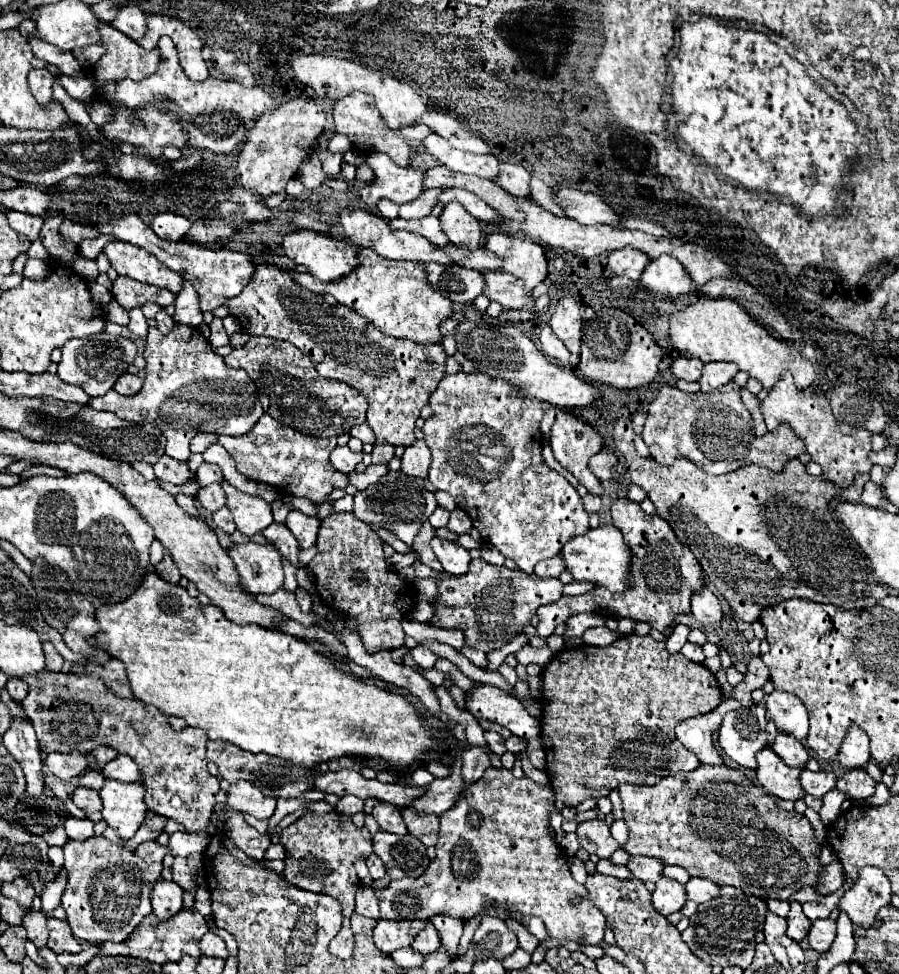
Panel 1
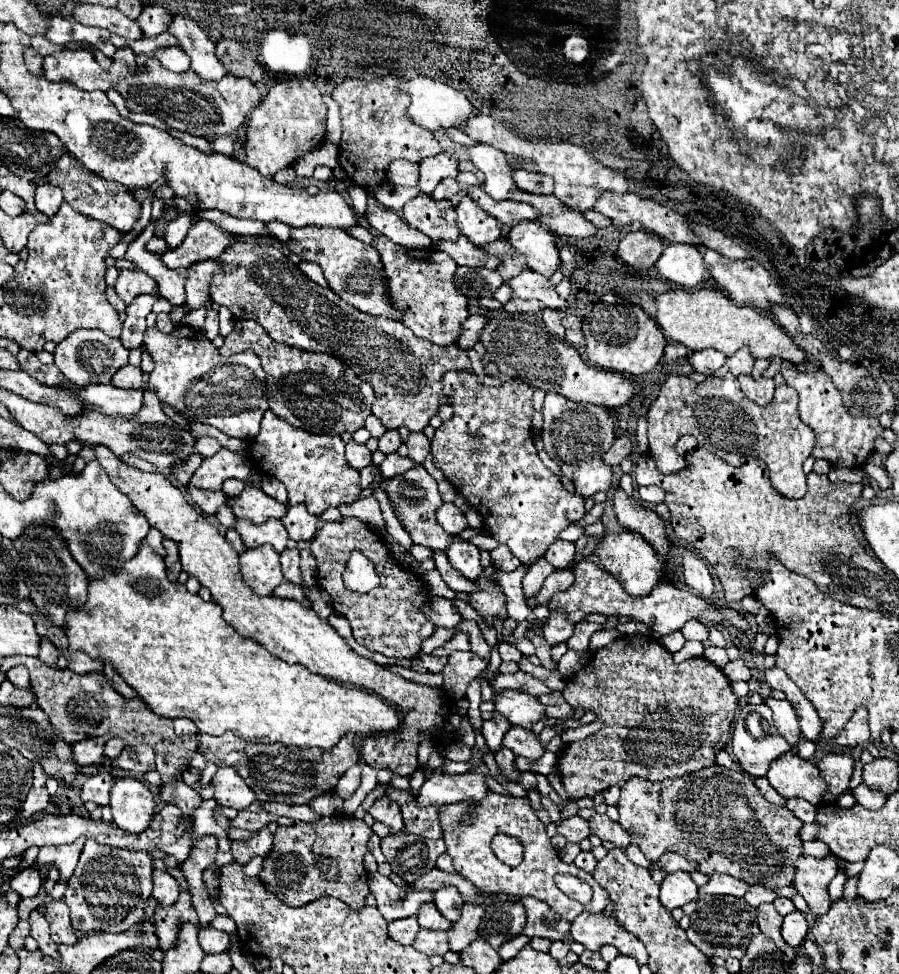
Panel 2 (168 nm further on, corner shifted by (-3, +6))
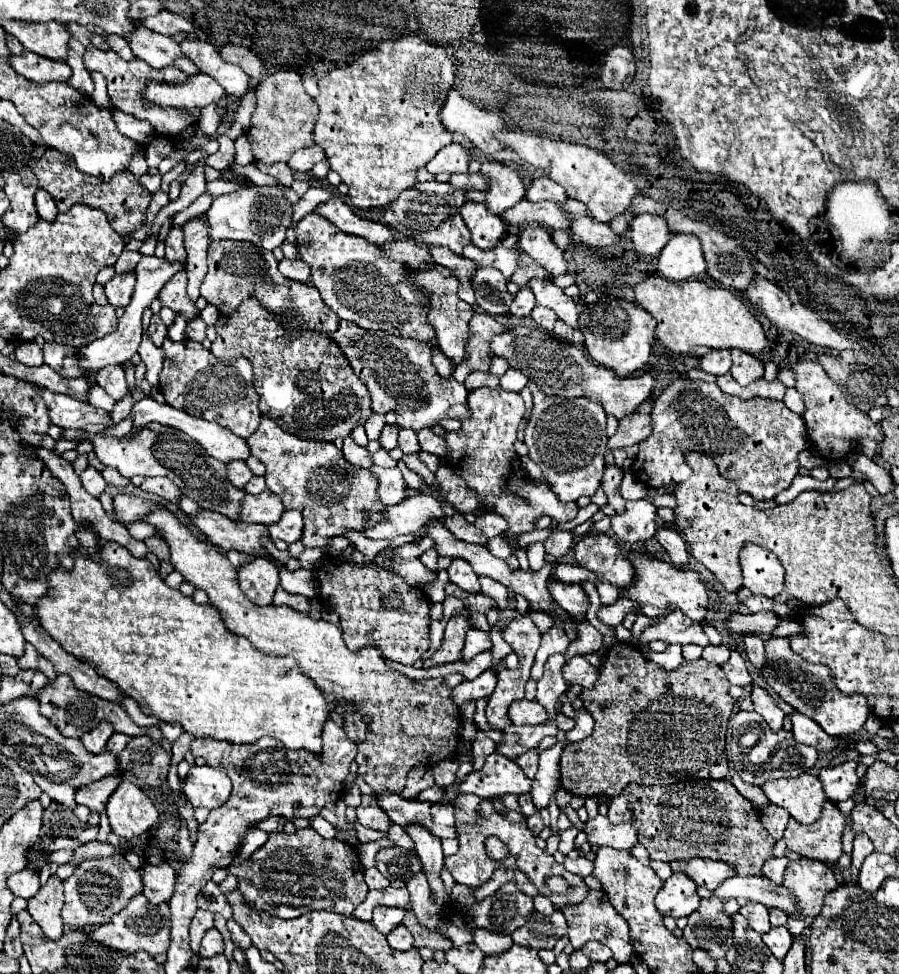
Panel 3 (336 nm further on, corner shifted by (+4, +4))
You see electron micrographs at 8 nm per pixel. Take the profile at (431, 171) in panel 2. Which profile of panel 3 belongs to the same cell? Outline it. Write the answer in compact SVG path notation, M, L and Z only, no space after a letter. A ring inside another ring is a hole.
M453 142L453 144L441 148L435 154L435 158L427 164L427 170L433 172L433 174L439 174L439 172L451 172L451 174L467 172L469 160L471 160L471 156L469 156L467 148Z

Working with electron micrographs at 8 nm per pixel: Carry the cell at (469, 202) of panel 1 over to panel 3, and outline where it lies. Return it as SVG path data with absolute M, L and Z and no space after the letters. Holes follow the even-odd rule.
M521 200L513 210L507 210L503 214L503 220L509 224L541 224L551 230L561 230L569 234L569 214L561 210L559 204L555 202L531 202L531 200Z

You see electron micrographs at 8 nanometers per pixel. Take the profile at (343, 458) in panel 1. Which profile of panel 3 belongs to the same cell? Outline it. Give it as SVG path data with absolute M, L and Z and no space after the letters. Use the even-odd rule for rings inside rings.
M345 438L343 440L343 448L341 448L343 456L347 462L359 466L359 468L371 468L373 462L371 462L371 454L367 452L367 448L361 448L357 446L351 438Z

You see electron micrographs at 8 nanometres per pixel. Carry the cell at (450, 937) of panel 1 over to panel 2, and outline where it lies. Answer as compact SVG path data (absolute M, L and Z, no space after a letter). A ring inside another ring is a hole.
M440 888L436 894L434 894L434 904L436 908L440 910L440 914L450 920L450 922L458 922L458 918L462 916L462 898L460 898L460 892L456 888Z

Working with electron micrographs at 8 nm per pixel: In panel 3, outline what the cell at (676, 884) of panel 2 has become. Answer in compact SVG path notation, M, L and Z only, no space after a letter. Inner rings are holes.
M673 874L671 878L665 880L663 888L659 890L655 904L663 916L673 916L673 918L689 916L699 906L697 884L685 874Z

